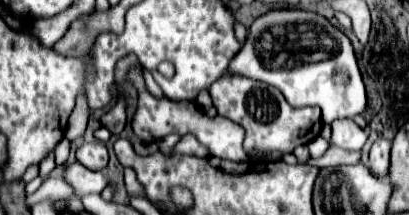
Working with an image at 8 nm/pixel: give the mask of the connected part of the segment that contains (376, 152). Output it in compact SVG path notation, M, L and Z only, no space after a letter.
M379 139L371 147L369 171L373 175L379 175L379 179L385 179L387 171L389 171L389 149L391 149L391 141L387 141L387 139Z

